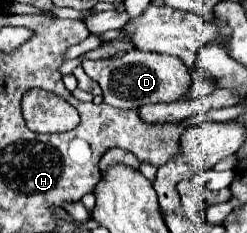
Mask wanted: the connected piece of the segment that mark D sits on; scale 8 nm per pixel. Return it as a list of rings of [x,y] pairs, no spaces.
[[[138,49],[126,51],[122,57],[112,55],[108,59],[98,59],[98,61],[86,59],[82,63],[82,69],[102,87],[104,101],[120,109],[126,109],[126,105],[138,107],[142,103],[172,103],[178,101],[182,95],[186,95],[192,85],[190,71],[182,65],[182,61],[170,55],[148,53]]]

